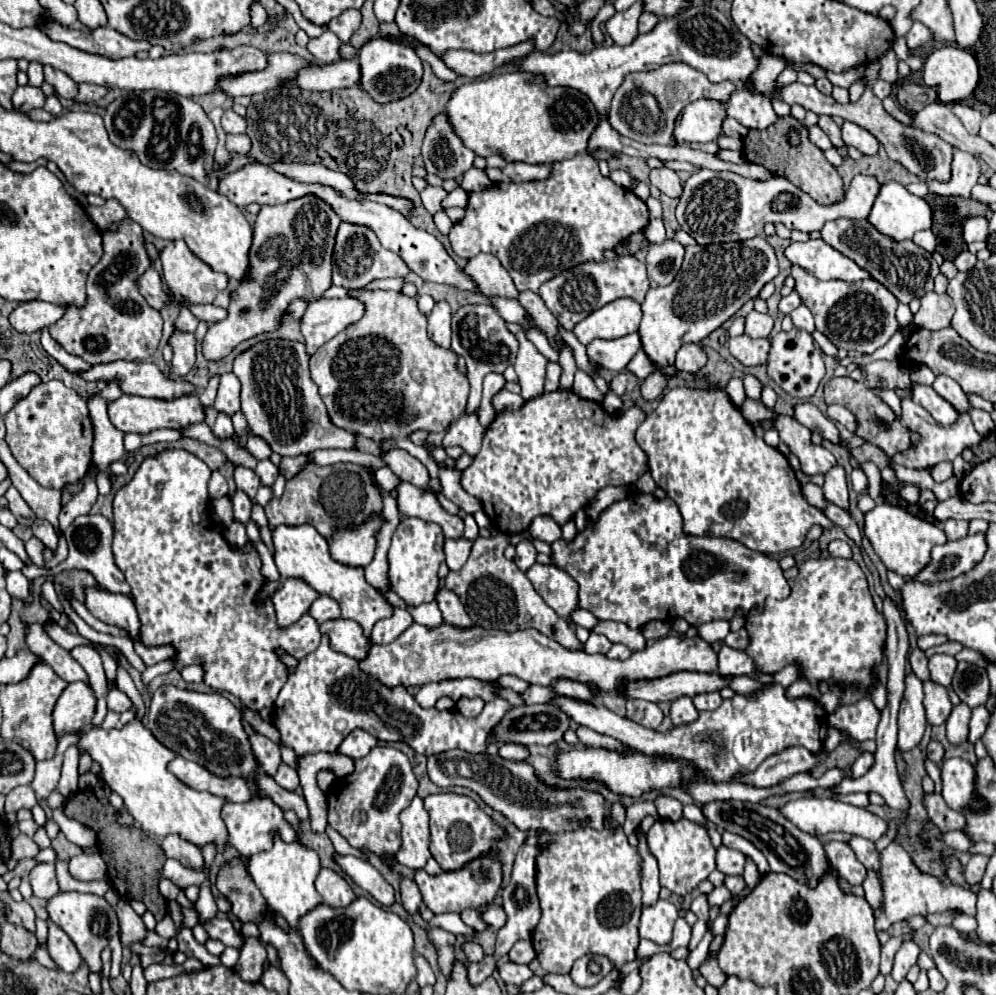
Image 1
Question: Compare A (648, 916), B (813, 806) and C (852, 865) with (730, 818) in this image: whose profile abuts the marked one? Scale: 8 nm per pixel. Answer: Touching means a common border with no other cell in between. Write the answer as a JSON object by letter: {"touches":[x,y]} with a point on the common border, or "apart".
{"A":"apart","B":{"touches":[795,824]},"C":{"touches":[825,854]}}

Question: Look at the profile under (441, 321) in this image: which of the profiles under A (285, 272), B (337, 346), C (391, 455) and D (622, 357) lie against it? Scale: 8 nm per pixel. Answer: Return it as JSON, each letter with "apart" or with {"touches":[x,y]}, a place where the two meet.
{"A":"apart","B":{"touches":[431,339]},"C":"apart","D":"apart"}

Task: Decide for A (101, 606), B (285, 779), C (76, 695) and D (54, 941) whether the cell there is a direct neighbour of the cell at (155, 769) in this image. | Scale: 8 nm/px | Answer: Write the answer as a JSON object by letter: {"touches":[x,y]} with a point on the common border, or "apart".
{"A":"apart","B":"apart","C":{"touches":[83,728]},"D":"apart"}

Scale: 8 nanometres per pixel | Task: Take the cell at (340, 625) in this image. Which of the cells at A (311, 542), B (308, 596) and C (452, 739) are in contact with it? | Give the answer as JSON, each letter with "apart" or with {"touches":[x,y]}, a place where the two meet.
{"A":{"touches":[357,624]},"B":"apart","C":{"touches":[338,650]}}

